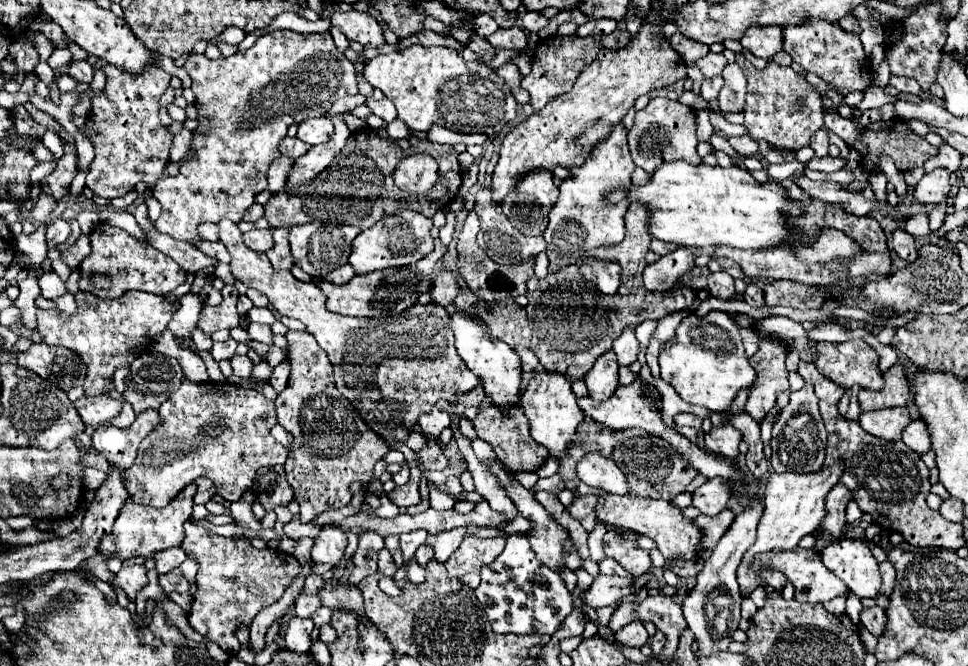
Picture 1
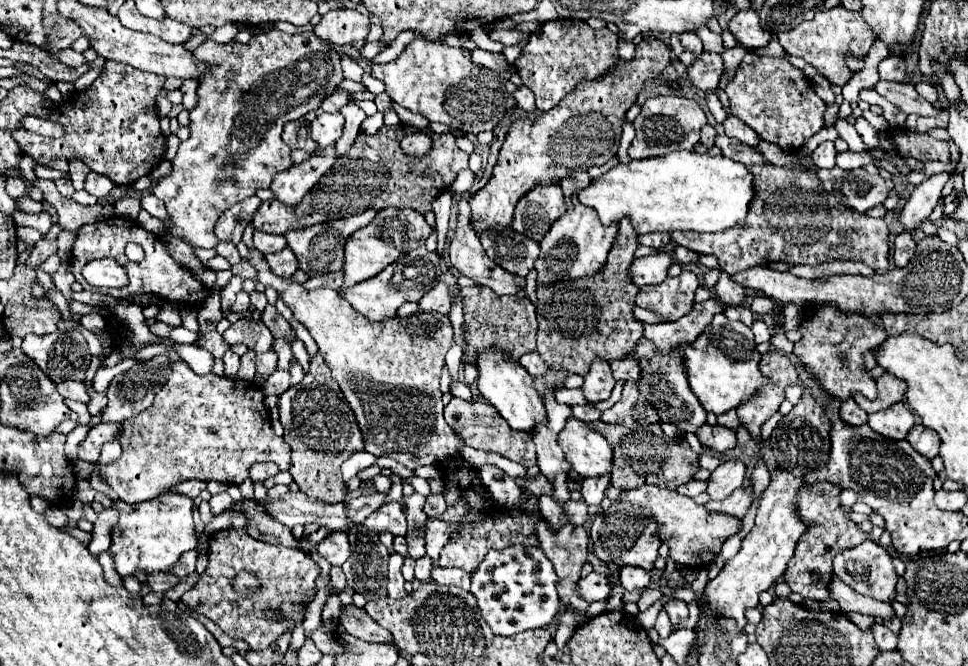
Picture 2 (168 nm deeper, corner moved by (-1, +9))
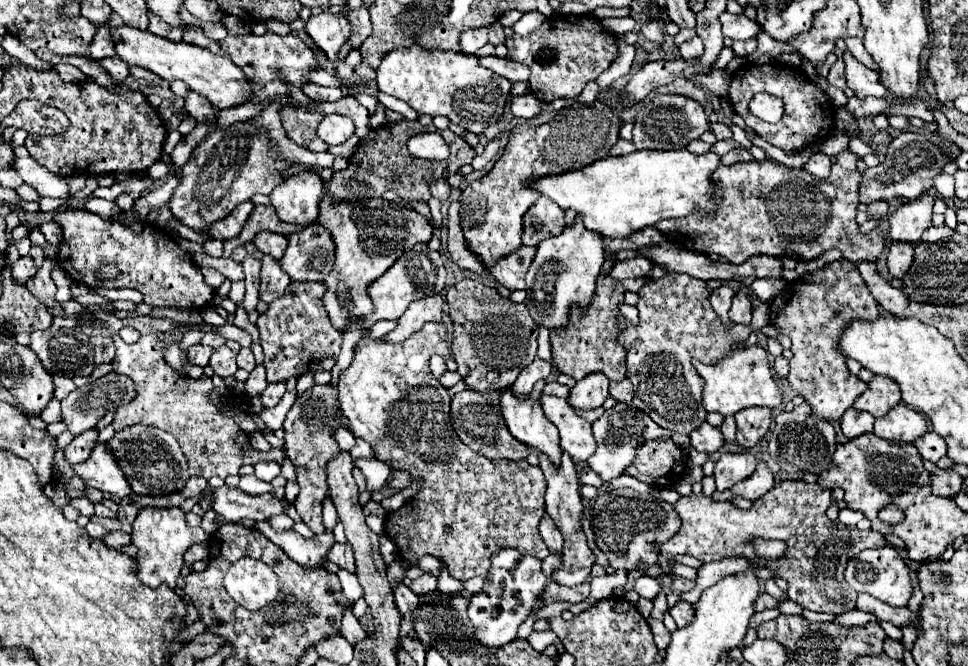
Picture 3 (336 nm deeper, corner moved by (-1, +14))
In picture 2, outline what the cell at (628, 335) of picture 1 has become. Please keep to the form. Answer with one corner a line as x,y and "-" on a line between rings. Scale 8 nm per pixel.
627,357
627,361
611,361
611,371
615,381
637,381
639,379
639,363
631,357

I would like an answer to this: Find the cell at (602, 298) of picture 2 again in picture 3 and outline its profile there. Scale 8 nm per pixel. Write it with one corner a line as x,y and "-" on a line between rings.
601,274
591,304
587,308
573,308
569,312
567,326
551,328
551,356
559,372
575,376
575,380
581,380
593,372
603,372
609,380
625,378
627,350
619,344
619,326
617,326
619,304
623,300
625,300
623,284
611,278
609,274

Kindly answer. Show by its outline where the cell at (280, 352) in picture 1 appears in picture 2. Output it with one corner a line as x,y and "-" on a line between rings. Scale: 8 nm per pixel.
269,349
269,351
261,353
261,355
257,355
255,365
257,365
257,373
259,373
259,375
269,377
269,375
275,371
275,367
277,367
277,353

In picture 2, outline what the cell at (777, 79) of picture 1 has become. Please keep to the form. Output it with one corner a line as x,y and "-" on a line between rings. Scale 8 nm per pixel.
747,53
735,79
725,87
735,117
747,123
761,139
779,145
783,151
797,151
823,127
825,103
817,97
811,81
789,61

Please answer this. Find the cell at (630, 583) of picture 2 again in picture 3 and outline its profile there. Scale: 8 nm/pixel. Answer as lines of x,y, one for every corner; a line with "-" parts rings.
641,574
641,576
637,576
635,582
633,582
633,590
635,590
639,596
643,596
643,598
653,600
653,598
661,592
661,584
659,584
659,580
655,580
655,578
647,576
647,574

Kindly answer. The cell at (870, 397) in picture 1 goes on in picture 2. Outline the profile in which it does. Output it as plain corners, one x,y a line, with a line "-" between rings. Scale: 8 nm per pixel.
883,373
877,379
877,399
867,401
867,397
859,397
859,393
855,393
855,403
867,413
875,413
875,411
887,409
887,407
903,401
905,389
907,389
907,385
903,385
903,381
899,381
899,377
891,377
889,373

